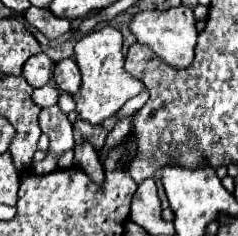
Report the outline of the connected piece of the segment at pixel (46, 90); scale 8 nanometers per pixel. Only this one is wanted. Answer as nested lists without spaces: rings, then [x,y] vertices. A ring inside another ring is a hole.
[[[45,84],[43,88],[37,88],[37,90],[33,90],[33,102],[35,104],[39,104],[41,108],[49,108],[49,106],[53,106],[55,102],[57,102],[57,98],[59,98],[59,94],[57,94],[57,88],[53,88],[51,84]]]

